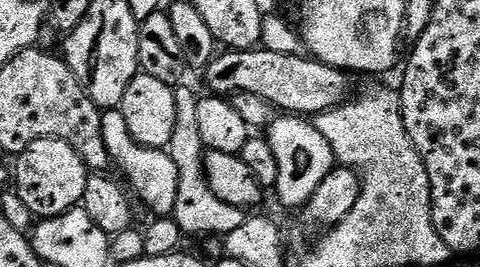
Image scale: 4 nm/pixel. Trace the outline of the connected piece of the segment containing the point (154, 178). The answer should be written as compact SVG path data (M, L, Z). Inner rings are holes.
M121 109L103 111L101 132L111 161L126 176L125 181L137 201L144 203L155 217L173 215L176 195L179 191L179 176L176 164L163 149L150 149L136 141L128 130Z

